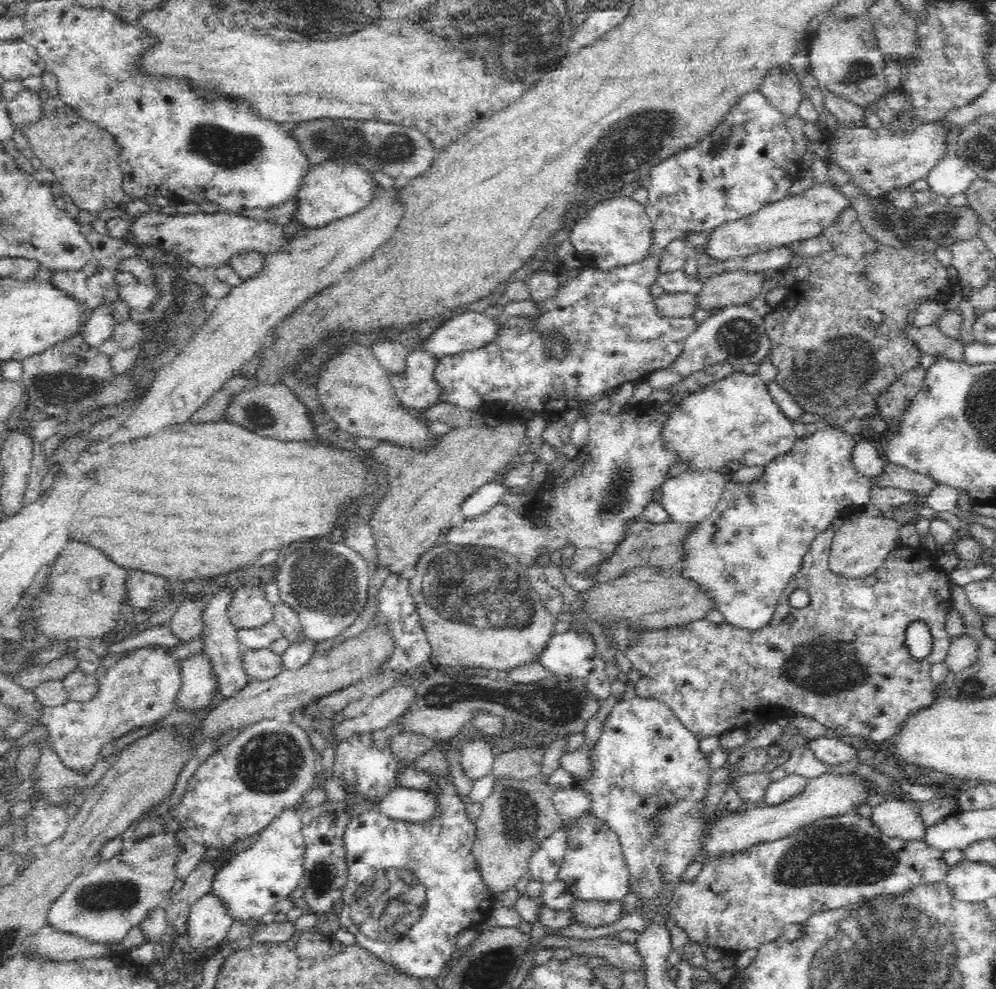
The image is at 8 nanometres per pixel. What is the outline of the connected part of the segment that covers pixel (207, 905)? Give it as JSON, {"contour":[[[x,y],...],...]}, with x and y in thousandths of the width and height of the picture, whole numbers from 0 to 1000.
{"contour":[[[210,903],[197,910],[191,916],[188,941],[185,943],[195,960],[195,966],[196,963],[209,962],[213,958],[219,960],[233,934],[233,928],[229,927],[227,917],[219,907]]]}

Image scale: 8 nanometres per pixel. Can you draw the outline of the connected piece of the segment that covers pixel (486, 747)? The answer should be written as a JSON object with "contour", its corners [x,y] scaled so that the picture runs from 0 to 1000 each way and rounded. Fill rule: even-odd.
{"contour":[[[473,748],[464,754],[462,775],[466,783],[476,789],[490,783],[495,779],[498,760],[496,759],[497,748]]]}

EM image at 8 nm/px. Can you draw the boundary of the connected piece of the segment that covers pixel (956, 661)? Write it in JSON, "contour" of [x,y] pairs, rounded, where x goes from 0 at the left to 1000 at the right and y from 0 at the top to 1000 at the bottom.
{"contour":[[[968,640],[966,643],[957,644],[948,665],[954,680],[960,681],[976,673],[983,665],[984,649],[982,646]]]}

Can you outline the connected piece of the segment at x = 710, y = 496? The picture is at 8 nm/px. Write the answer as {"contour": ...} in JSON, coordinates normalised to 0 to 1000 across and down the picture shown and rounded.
{"contour":[[[692,475],[667,487],[663,493],[665,502],[662,508],[673,519],[673,526],[703,529],[719,516],[730,487],[729,479],[721,475]]]}

